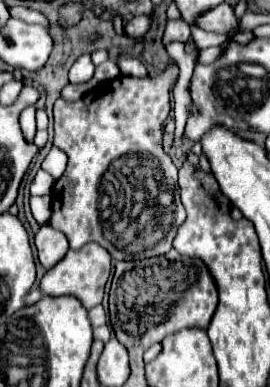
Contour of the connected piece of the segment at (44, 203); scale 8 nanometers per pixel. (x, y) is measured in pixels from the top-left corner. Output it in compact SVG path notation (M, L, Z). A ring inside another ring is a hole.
M42 195L42 197L30 197L30 207L32 207L32 215L34 219L44 225L46 219L50 219L50 197Z

